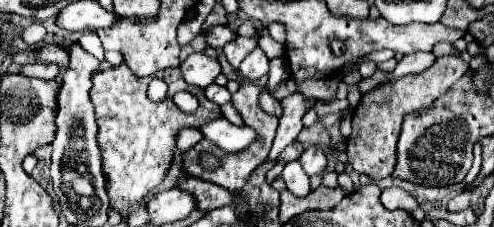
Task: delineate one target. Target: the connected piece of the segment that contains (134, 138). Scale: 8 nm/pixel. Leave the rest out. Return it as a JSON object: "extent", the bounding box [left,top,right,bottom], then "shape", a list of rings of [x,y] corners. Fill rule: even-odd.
{"extent":[89,61,223,211],"shape":[[[123,61],[117,67],[95,71],[91,75],[93,87],[89,91],[91,103],[95,107],[97,119],[97,143],[103,161],[103,173],[107,175],[107,195],[109,205],[115,211],[129,211],[139,205],[147,193],[159,189],[165,181],[173,153],[177,151],[177,133],[183,127],[195,127],[223,117],[221,107],[205,97],[203,89],[189,89],[199,99],[199,109],[195,113],[183,113],[169,95],[165,101],[151,101],[147,89],[153,77],[135,77],[129,65]]]}

